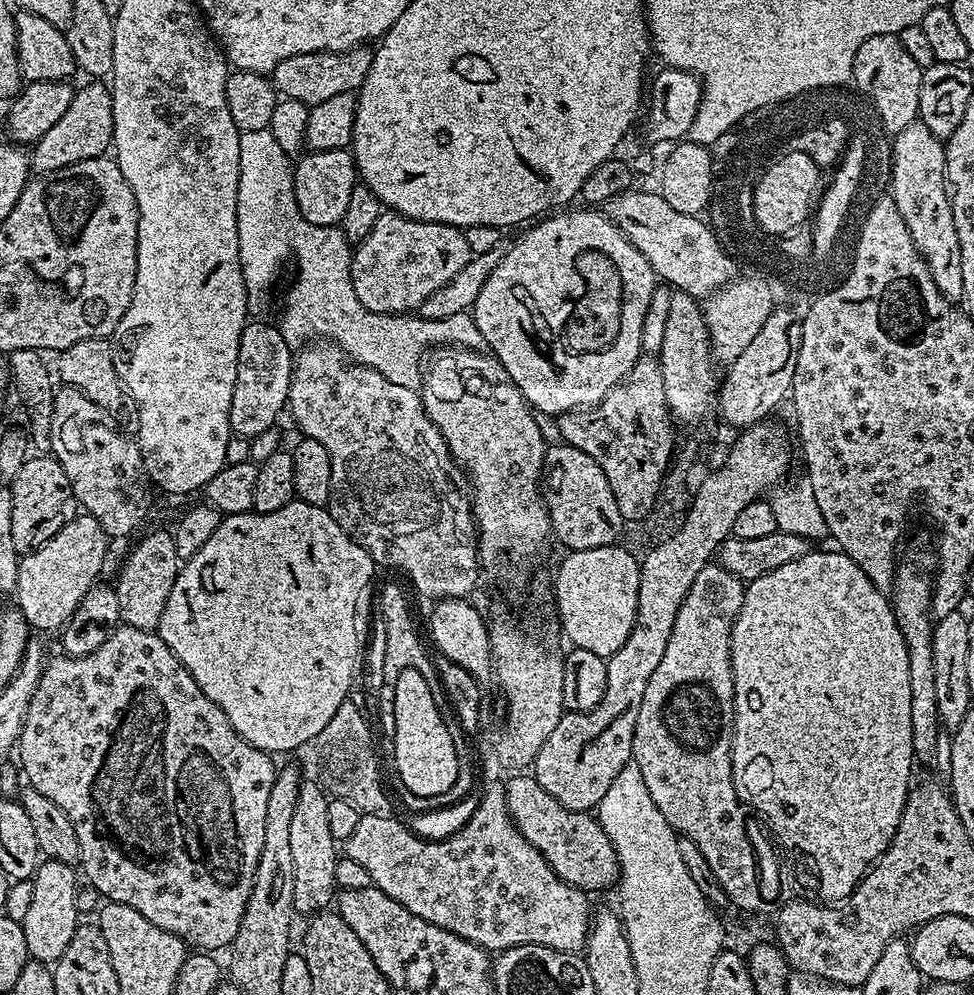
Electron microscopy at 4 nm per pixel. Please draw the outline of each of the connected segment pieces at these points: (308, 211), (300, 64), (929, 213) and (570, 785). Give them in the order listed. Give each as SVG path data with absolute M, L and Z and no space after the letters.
M348 148L322 150L321 152L305 151L305 156L295 161L292 169L294 194L298 210L306 222L314 226L336 226L346 214L346 205L350 194L358 187L356 160Z
M368 46L349 48L347 52L311 52L294 54L282 62L272 73L270 79L281 97L289 96L303 106L326 102L333 94L356 92L362 86L370 70L373 49Z
M913 122L902 131L895 133L892 140L892 183L890 195L892 201L898 206L898 214L910 223L911 220L945 220L952 212L952 202L949 189L946 187L946 173L944 170L945 141L939 140L926 126Z
M626 638L621 648L607 658L606 690L599 702L588 712L565 711L550 738L542 742L542 750L538 750L534 765L536 781L546 794L550 794L550 798L558 798L566 810L587 813L595 810L606 790L610 790L614 778L618 778L618 770L631 761L634 726L638 722L638 709L642 707L642 694L646 694L646 682L650 682L650 674L658 670L662 654L666 654L666 642L630 642L630 638Z

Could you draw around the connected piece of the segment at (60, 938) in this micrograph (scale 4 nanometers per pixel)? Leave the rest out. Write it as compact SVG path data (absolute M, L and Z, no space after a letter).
M45 859L32 876L34 894L31 895L30 907L27 909L22 925L28 954L33 961L57 962L74 937L78 925L76 876L78 880L78 872L73 865L52 859Z

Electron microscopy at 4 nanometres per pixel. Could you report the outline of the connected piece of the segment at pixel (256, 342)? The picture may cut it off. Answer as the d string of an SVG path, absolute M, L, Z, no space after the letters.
M247 321L239 336L238 342L238 369L234 380L233 397L230 404L230 422L233 435L252 438L264 433L276 420L281 410L285 409L288 401L289 384L292 381L294 369L294 352L291 352L291 343L285 333L266 323Z

